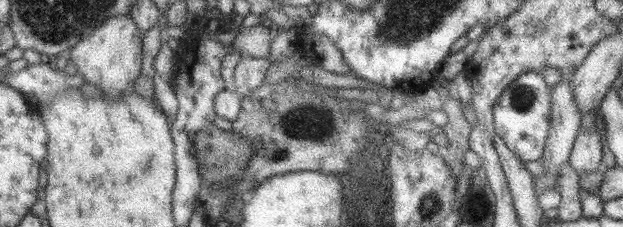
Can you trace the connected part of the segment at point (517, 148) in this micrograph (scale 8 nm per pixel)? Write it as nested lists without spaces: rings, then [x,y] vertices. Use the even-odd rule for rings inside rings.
[[[540,72],[518,75],[491,106],[495,134],[523,162],[539,161],[543,155],[550,122],[550,87]]]

